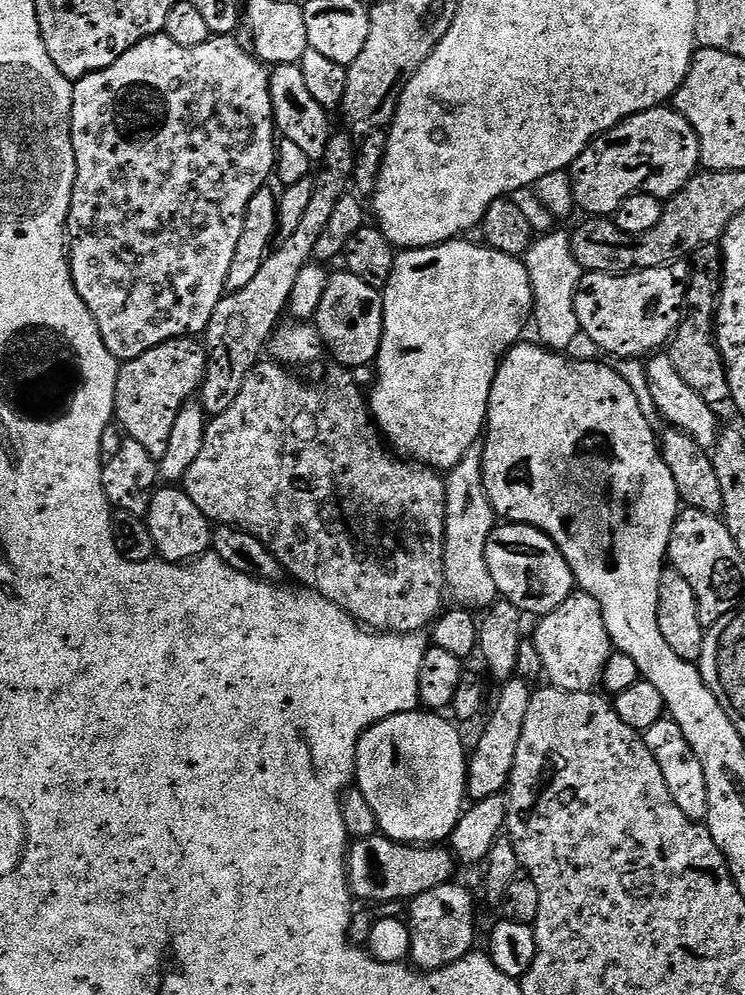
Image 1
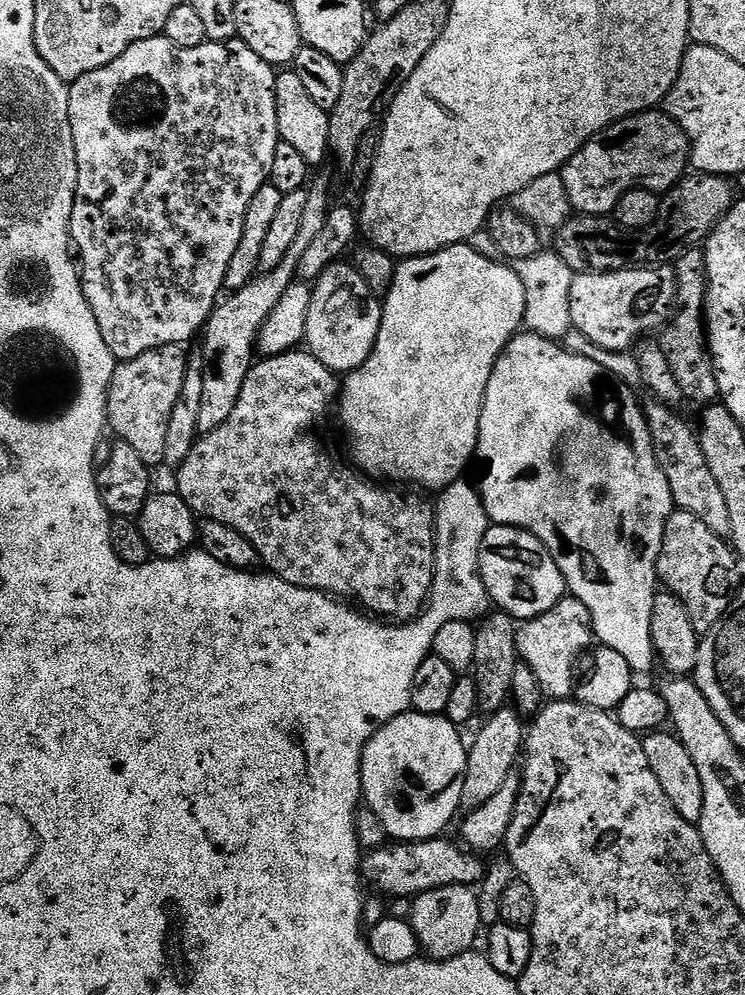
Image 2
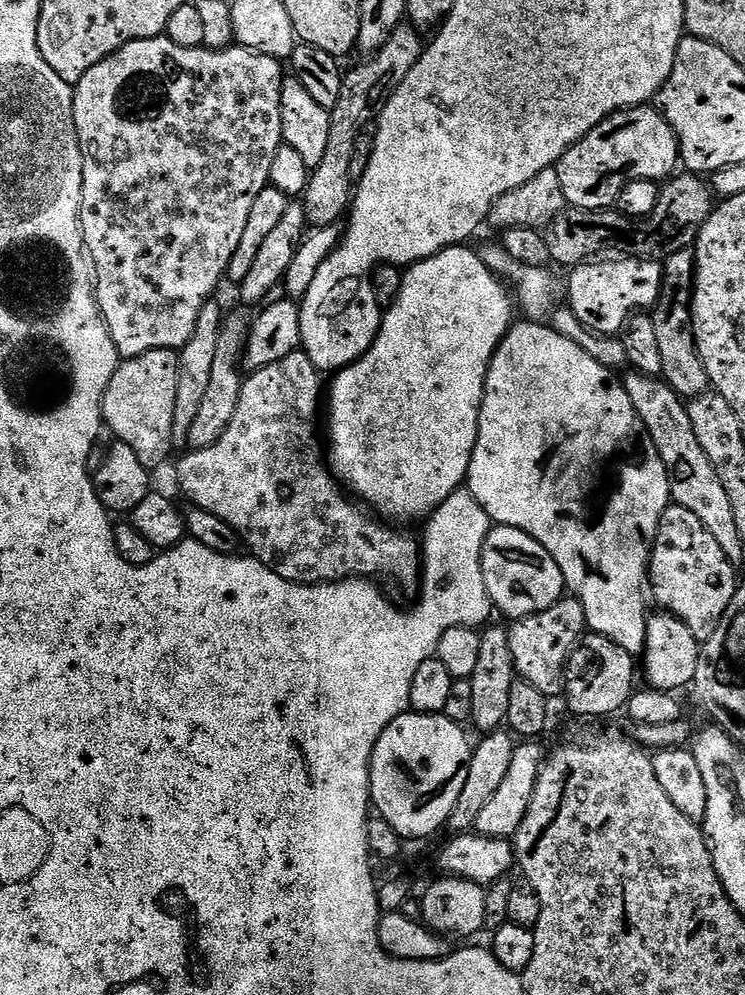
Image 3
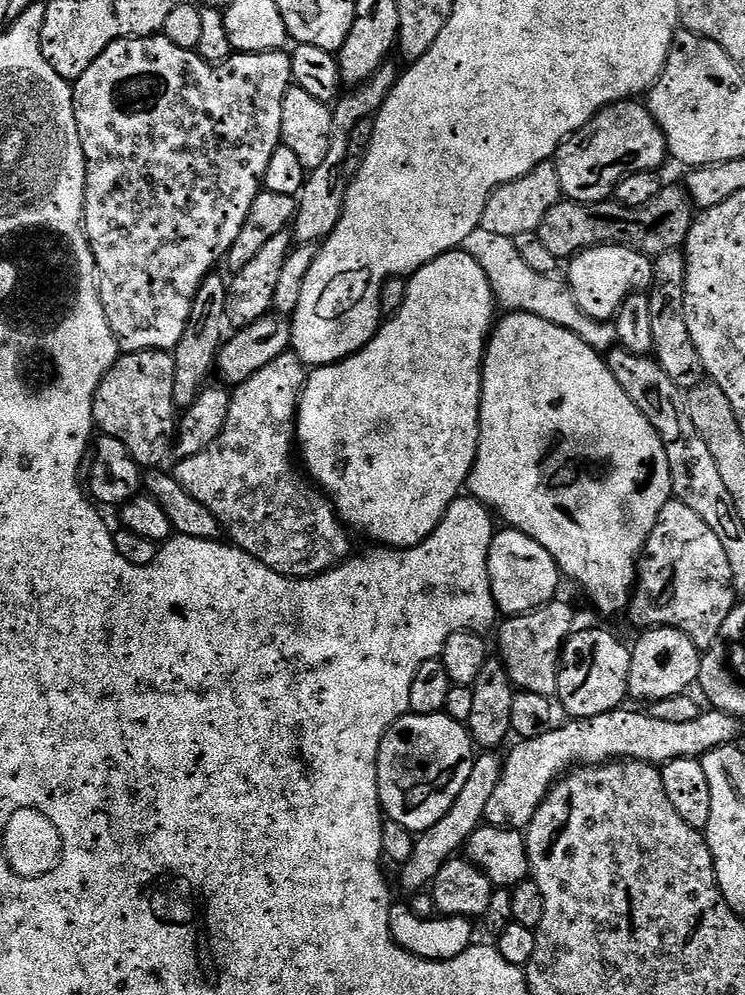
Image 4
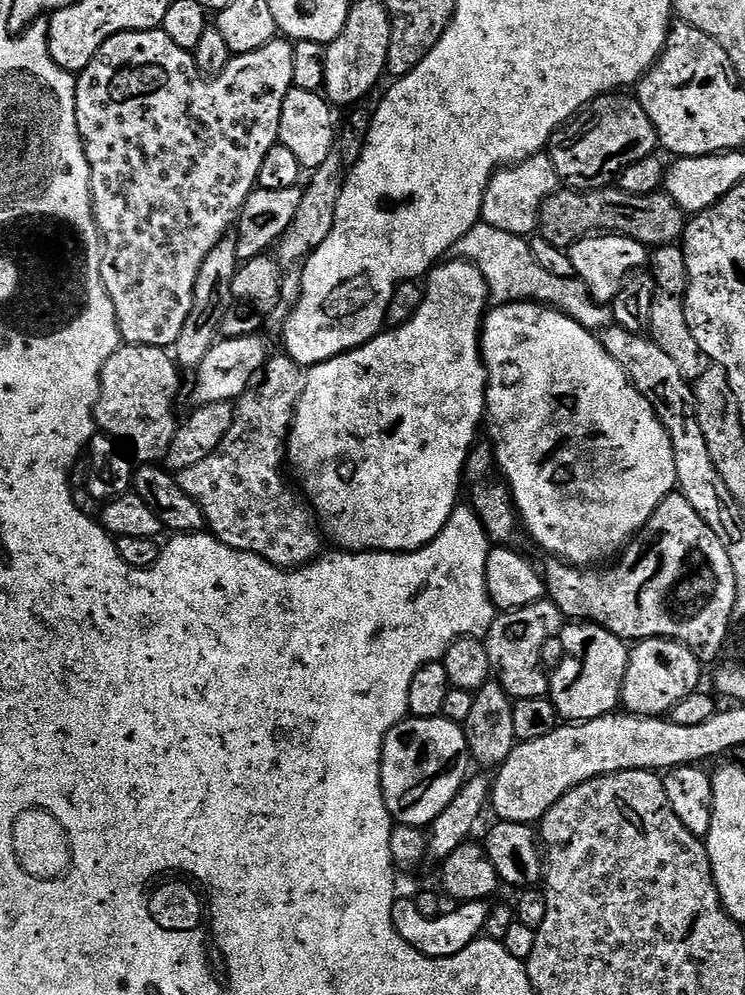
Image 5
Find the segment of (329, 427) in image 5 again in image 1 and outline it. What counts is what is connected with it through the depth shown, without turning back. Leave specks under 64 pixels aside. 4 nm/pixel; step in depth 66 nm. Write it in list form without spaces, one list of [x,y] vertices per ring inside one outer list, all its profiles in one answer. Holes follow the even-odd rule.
[[[457,238],[429,248],[410,248],[401,251],[395,257],[393,273],[390,274],[388,284],[382,289],[382,295],[384,298],[384,329],[382,330],[380,353],[377,354],[374,361],[376,385],[372,388],[372,396],[370,392],[370,412],[374,417],[374,423],[381,437],[389,445],[392,443],[401,457],[407,458],[409,461],[423,462],[435,470],[456,468],[458,462],[462,462],[464,455],[470,449],[477,447],[478,441],[485,435],[490,390],[494,386],[494,378],[500,361],[504,359],[504,353],[509,352],[514,345],[521,343],[523,336],[520,335],[523,334],[524,327],[528,328],[533,319],[532,288],[528,268],[523,259],[510,254],[502,254],[480,242],[471,244],[463,238]]]

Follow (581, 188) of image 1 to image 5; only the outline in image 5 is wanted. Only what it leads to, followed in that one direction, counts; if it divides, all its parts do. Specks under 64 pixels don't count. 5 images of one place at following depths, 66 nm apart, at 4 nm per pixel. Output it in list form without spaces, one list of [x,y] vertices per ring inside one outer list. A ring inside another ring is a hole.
[[[609,94],[600,96],[597,100],[591,100],[587,108],[576,117],[569,120],[560,131],[552,135],[546,152],[552,157],[554,169],[561,181],[569,182],[572,186],[583,186],[585,189],[603,188],[611,185],[619,177],[626,166],[638,162],[642,158],[653,155],[657,151],[658,141],[656,131],[646,114],[642,110],[640,101],[632,94]]]

